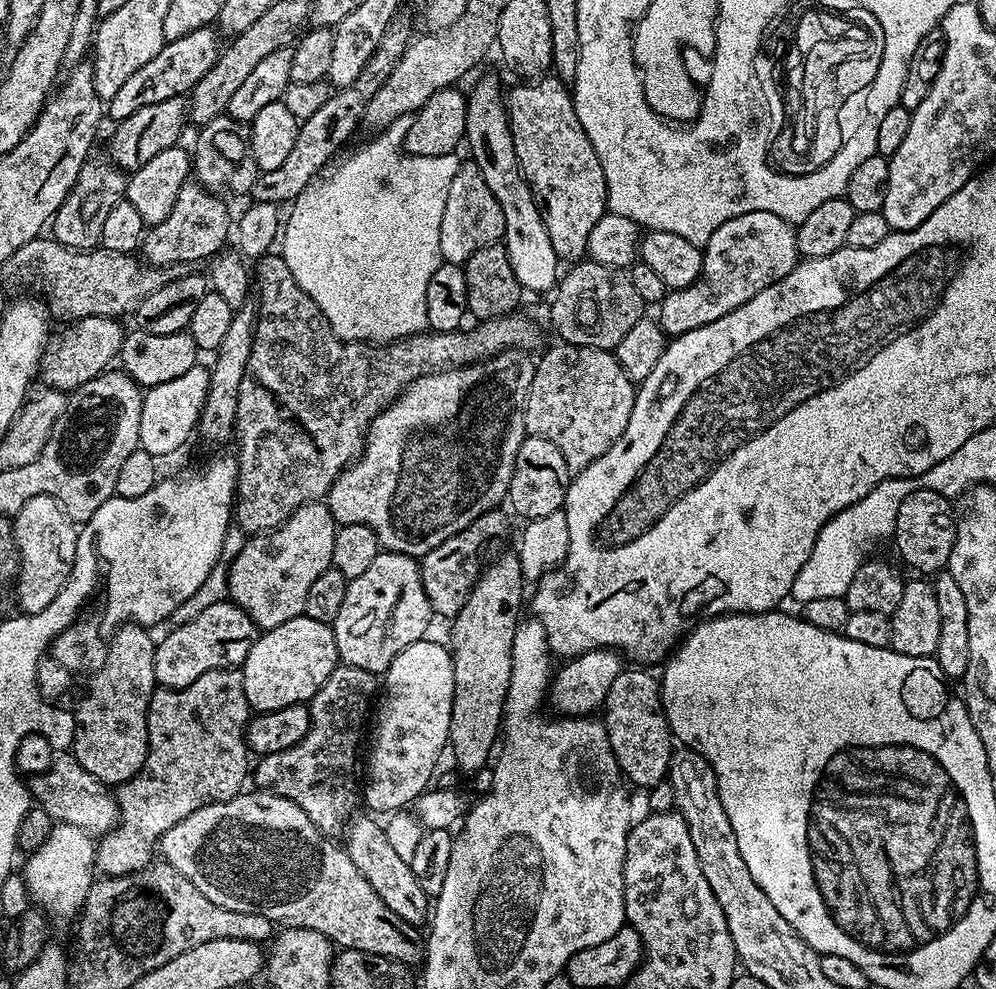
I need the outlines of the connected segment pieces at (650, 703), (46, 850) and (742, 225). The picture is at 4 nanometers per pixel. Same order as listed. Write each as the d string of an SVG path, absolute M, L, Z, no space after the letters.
M625 667L618 678L614 678L614 686L610 686L610 694L606 694L602 705L602 720L625 781L649 790L667 777L668 767L672 764L674 737L664 713L659 679L643 667L631 667Z
M57 823L53 827L50 838L27 857L28 862L22 869L22 875L27 882L28 892L32 896L33 903L55 921L56 919L75 919L83 911L89 890L92 889L96 880L95 858L96 842L88 832L73 823Z
M751 212L738 214L730 222L722 222L703 245L704 261L699 278L690 286L669 291L658 305L658 321L669 337L675 338L698 326L718 322L722 314L738 310L754 294L766 290L774 282L786 278L801 259L796 241L796 228L777 214Z

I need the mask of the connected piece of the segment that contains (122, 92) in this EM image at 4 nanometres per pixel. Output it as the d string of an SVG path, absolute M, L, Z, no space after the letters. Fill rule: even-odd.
M211 27L193 30L186 34L186 38L167 41L162 50L158 50L158 54L154 54L154 58L146 62L146 66L140 67L118 89L114 98L106 101L107 115L113 116L113 121L119 122L130 118L130 114L135 114L137 110L142 110L142 106L154 106L154 102L166 102L175 96L183 97L191 93L192 87L212 69L221 51L221 37Z

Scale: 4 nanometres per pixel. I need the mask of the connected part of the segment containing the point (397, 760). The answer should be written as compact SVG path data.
M425 638L414 642L410 646L406 646L406 650L402 650L402 654L398 654L398 658L394 658L394 662L390 662L387 672L383 673L382 691L379 693L378 703L374 708L376 725L372 728L372 745L368 748L368 777L366 777L365 780L363 777L362 780L362 800L365 805L368 803L369 806L373 808L373 810L371 809L373 813L386 812L385 814L393 814L415 805L416 799L418 799L423 792L427 792L433 783L432 771L435 770L436 763L440 760L440 755L442 755L443 752L445 755L446 749L449 747L448 731L450 730L452 703L454 702L454 662L452 661L451 651L449 651L445 645L443 648L438 641L432 639L433 638Z

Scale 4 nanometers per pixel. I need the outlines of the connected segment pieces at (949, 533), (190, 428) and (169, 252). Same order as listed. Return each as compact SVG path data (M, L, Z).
M920 487L906 494L906 498L902 498L902 506L898 506L895 540L901 558L916 571L913 573L935 574L945 571L956 541L956 514L953 501L929 488Z
M197 366L186 370L186 374L180 375L179 378L173 378L171 382L162 382L162 386L154 386L144 392L142 426L138 426L138 434L140 435L140 447L147 450L151 456L157 458L168 456L171 452L178 451L191 438L192 432L194 436L200 422L200 411L208 394L208 374L207 367Z
M189 182L178 190L174 210L162 222L151 225L142 241L142 256L153 266L169 264L195 265L195 260L207 261L225 247L224 239L230 236L228 208L217 193L209 192L199 182Z

